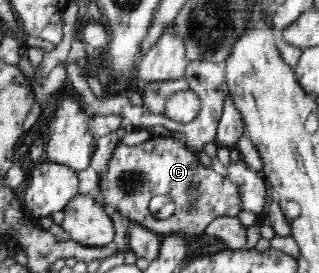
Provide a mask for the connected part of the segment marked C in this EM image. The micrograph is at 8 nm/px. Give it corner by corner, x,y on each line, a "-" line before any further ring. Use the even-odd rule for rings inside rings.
173,136
165,138
151,137
143,144
137,146
124,146
120,144
114,151
113,157
108,165
107,173
102,177
99,186
103,205
108,210
118,210
123,216
124,222
135,221
149,229
160,237
165,235
184,235
188,238
203,235
203,232
211,221
221,216
235,216
244,210
241,205
239,190
237,186
220,176
211,168
205,168
199,161
198,155
191,153
181,141
-
167,195
175,203
174,213
167,219
158,219
149,211
149,203
154,196

